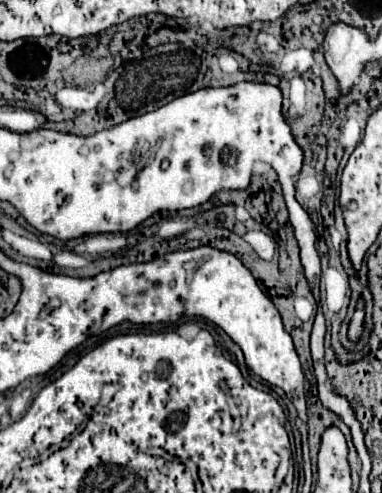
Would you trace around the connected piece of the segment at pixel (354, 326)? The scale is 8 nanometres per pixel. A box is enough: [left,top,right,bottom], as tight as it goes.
[349,304,363,340]

